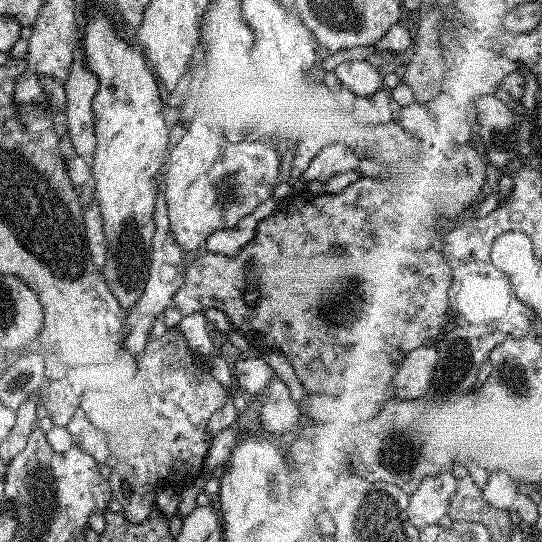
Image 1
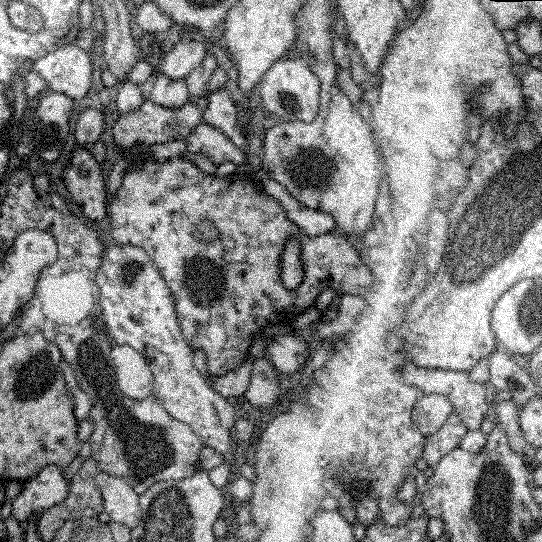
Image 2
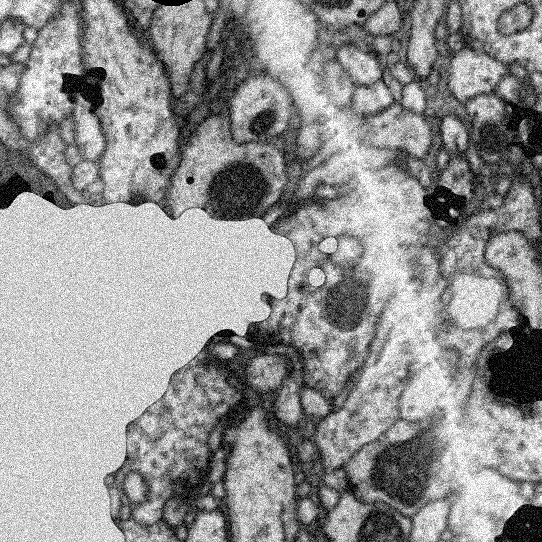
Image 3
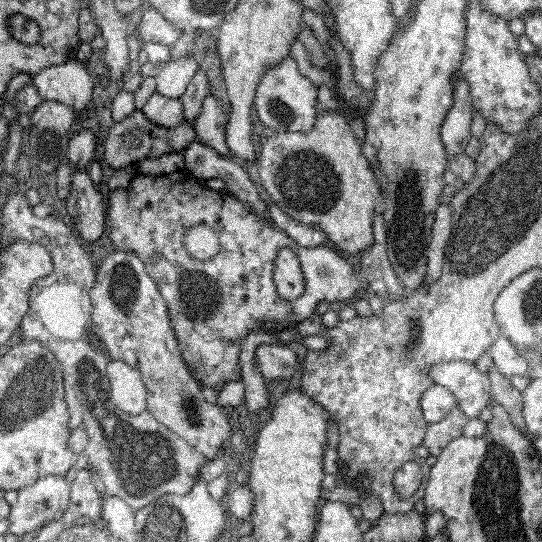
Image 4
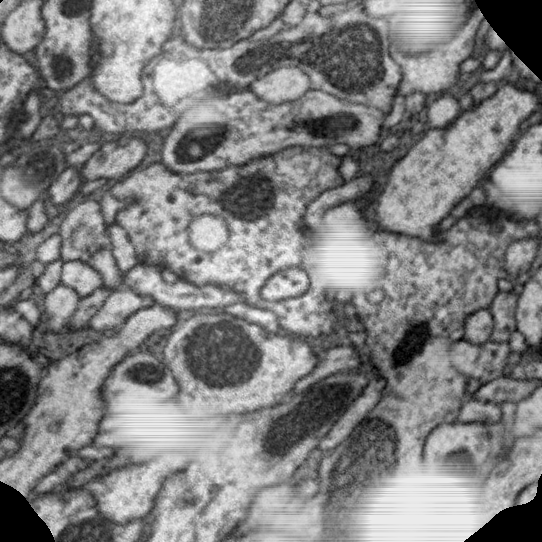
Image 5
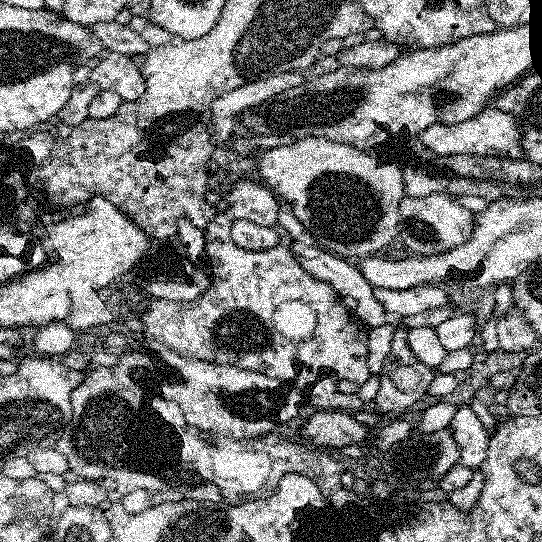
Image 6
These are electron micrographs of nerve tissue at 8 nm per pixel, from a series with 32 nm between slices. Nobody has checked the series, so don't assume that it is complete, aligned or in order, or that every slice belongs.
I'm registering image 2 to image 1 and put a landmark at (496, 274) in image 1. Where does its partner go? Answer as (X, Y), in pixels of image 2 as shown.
(52, 271)

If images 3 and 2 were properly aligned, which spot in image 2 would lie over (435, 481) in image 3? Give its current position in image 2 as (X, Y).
(116, 461)

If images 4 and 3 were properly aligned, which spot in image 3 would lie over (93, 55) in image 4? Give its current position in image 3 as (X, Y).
(444, 46)

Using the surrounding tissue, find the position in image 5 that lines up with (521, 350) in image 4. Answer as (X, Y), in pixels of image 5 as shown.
(483, 427)

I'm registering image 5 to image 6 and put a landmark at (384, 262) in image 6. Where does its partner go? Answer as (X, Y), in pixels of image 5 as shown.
(159, 327)

